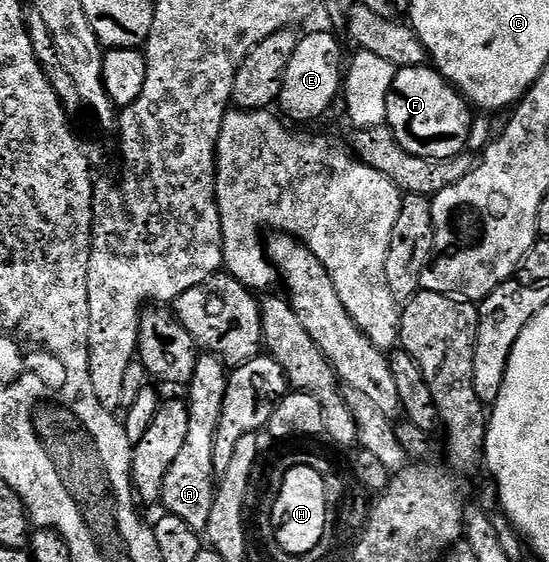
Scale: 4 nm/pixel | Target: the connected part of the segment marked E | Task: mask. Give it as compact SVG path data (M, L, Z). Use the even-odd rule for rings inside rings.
M310 33L303 36L296 47L296 55L292 55L292 63L288 63L286 77L282 80L282 94L279 95L277 104L282 105L281 112L287 118L294 121L314 121L317 117L322 117L330 109L330 104L334 100L339 100L340 90L344 85L344 57L342 61L342 49L338 46L338 41L330 33Z

